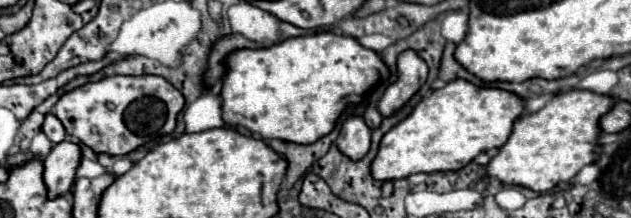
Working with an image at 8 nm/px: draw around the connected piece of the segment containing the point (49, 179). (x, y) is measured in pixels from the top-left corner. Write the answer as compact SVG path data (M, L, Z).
M62 141L50 151L50 155L44 159L44 183L48 199L56 199L70 193L78 165L80 165L80 147L76 143Z

